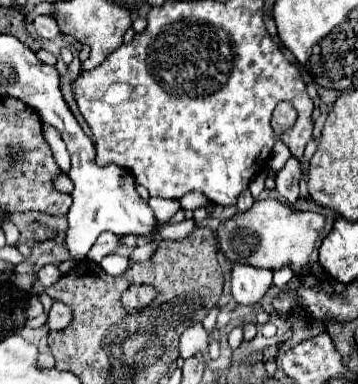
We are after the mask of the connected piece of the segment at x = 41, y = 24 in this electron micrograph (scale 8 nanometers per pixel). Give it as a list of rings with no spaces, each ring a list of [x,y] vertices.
[[[36,16],[34,18],[34,26],[36,26],[36,32],[40,38],[46,38],[46,40],[52,40],[60,34],[60,28],[56,24],[56,20],[52,16]]]

